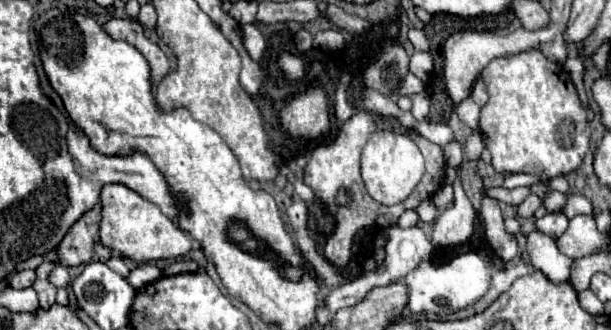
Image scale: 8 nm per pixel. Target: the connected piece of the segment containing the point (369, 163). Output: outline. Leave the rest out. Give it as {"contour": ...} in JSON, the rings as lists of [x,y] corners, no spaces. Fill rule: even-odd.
{"contour":[[[376,132],[374,136],[370,136],[362,152],[362,180],[368,188],[368,194],[374,200],[378,200],[384,206],[392,206],[398,204],[400,200],[406,200],[420,182],[422,174],[424,174],[424,158],[412,138],[394,132]]]}

